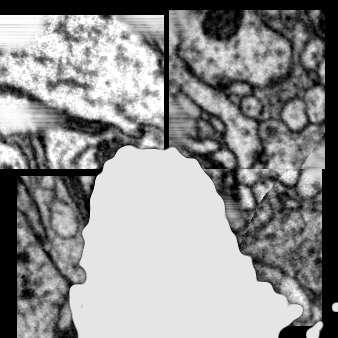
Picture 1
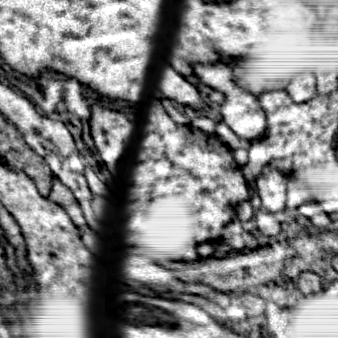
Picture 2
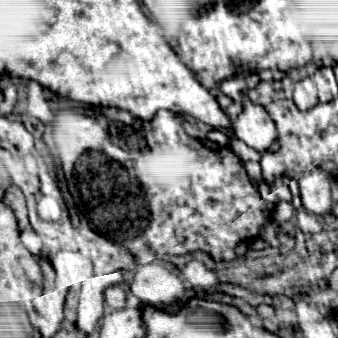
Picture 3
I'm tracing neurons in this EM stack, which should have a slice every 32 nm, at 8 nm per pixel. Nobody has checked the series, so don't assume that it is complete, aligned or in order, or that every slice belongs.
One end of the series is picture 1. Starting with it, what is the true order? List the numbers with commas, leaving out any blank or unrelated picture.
1, 2, 3

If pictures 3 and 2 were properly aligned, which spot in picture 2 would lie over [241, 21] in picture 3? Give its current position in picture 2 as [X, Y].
[223, 9]

